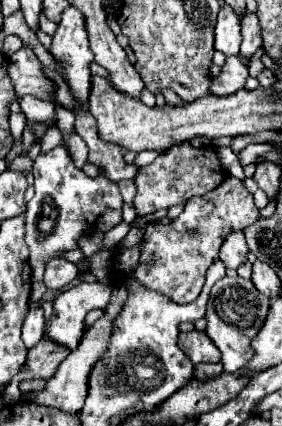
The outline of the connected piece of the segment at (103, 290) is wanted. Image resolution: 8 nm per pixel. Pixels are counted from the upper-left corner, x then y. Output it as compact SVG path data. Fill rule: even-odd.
M100 282L76 284L54 300L54 314L46 338L74 350L82 338L84 316L90 310L106 308L110 302L110 286Z

